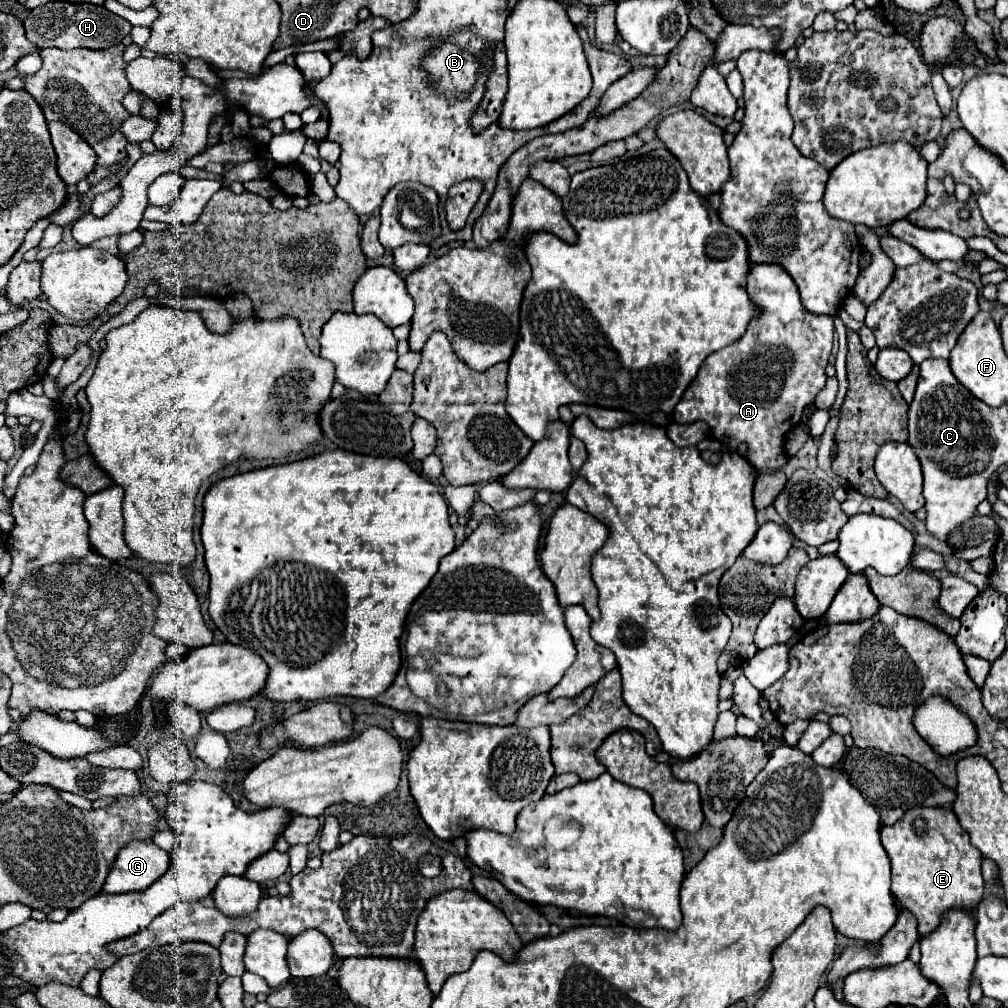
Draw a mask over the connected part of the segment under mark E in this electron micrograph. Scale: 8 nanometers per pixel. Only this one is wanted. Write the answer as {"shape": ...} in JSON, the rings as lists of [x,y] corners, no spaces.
{"shape":[[[912,808],[910,812],[906,812],[906,816],[902,816],[902,820],[898,820],[898,824],[882,826],[880,836],[882,836],[882,846],[892,862],[892,892],[898,896],[900,904],[916,916],[920,936],[932,934],[940,926],[942,916],[948,910],[966,910],[966,912],[976,910],[984,892],[984,880],[980,874],[982,854],[978,852],[978,848],[970,844],[968,832],[962,830],[958,816],[952,810]]]}

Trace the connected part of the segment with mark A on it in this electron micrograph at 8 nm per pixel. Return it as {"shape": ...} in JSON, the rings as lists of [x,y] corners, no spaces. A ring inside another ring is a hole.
{"shape":[[[754,264],[748,274],[746,290],[754,304],[758,304],[758,308],[762,310],[760,316],[748,324],[742,338],[706,358],[698,376],[688,384],[682,400],[676,404],[672,418],[680,424],[704,420],[712,428],[712,434],[720,442],[728,444],[734,452],[740,442],[746,442],[750,448],[746,456],[750,464],[760,472],[770,472],[786,464],[786,454],[782,448],[784,436],[800,422],[804,410],[824,388],[824,370],[832,352],[834,324],[830,316],[812,314],[802,306],[798,286],[794,284],[792,276],[784,272],[784,268],[778,268],[778,264]]]}

